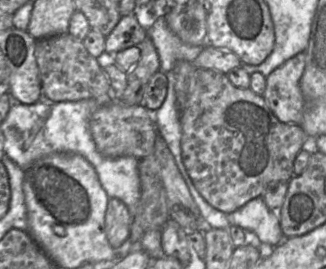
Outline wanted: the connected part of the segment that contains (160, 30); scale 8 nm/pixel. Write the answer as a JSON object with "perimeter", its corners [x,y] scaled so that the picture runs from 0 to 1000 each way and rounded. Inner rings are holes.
{"perimeter":[[[420,59],[426,86],[448,108],[491,219],[494,268],[531,260],[549,227],[592,230],[626,171],[589,171],[561,160],[515,100],[506,63],[445,67]]]}

